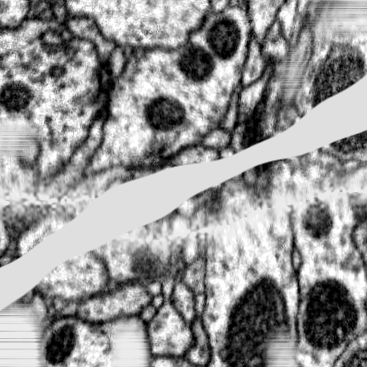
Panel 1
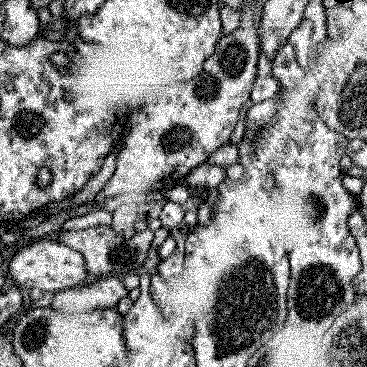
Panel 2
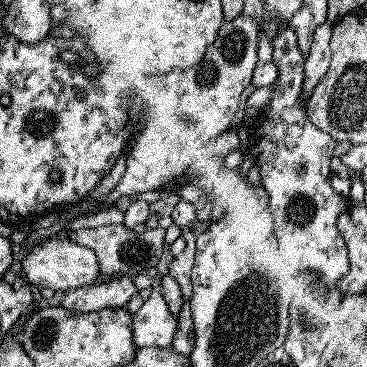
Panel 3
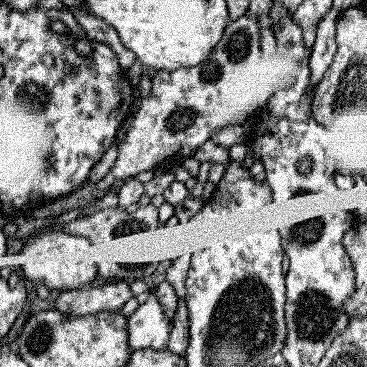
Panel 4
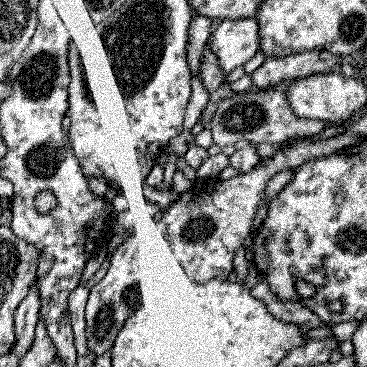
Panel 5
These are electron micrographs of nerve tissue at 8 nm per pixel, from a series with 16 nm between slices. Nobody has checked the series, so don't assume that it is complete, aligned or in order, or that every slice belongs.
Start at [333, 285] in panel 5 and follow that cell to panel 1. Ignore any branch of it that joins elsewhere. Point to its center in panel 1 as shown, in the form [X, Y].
[13, 88]

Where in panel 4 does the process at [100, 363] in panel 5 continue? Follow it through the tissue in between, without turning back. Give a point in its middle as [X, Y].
[237, 4]

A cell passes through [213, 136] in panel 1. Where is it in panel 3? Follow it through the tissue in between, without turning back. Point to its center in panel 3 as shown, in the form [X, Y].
[227, 141]

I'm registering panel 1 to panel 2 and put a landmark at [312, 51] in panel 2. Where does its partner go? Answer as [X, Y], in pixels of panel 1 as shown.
[296, 21]

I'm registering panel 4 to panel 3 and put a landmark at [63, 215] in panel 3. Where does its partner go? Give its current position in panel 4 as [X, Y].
[58, 206]

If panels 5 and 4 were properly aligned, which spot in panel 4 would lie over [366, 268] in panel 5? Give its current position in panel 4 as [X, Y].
[22, 65]

